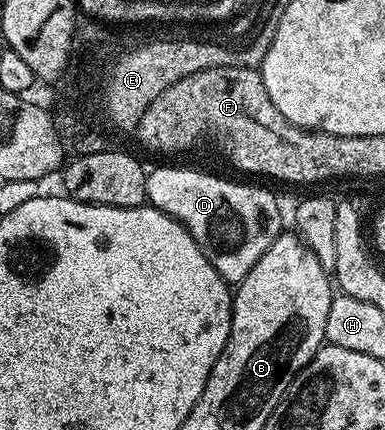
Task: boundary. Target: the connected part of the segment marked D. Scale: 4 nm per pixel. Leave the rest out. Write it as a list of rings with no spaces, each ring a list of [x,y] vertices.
[[[159,166],[147,176],[147,202],[173,216],[197,240],[201,252],[228,284],[237,284],[261,260],[263,253],[284,229],[279,202],[259,186],[230,182],[203,170]]]

